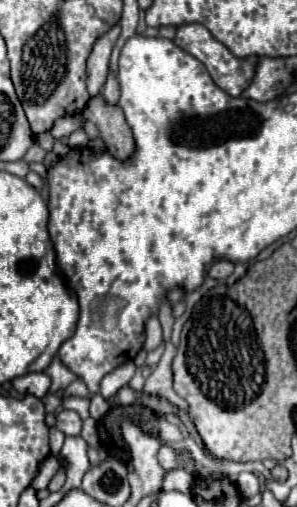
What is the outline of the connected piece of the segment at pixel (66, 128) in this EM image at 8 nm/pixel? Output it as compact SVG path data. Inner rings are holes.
M66 116L66 118L60 118L60 120L56 120L56 124L52 126L50 134L52 134L54 138L62 138L62 136L70 136L70 134L72 134L74 130L82 128L82 124L84 124L84 120L82 120L82 118L74 118L74 116Z

